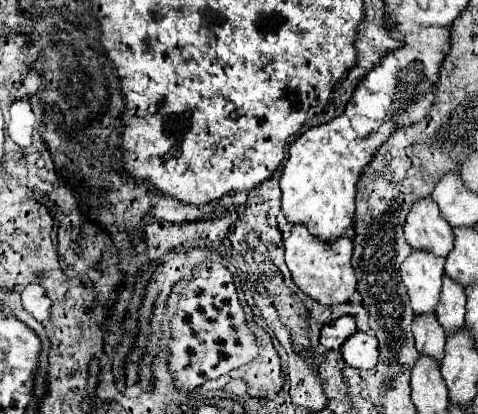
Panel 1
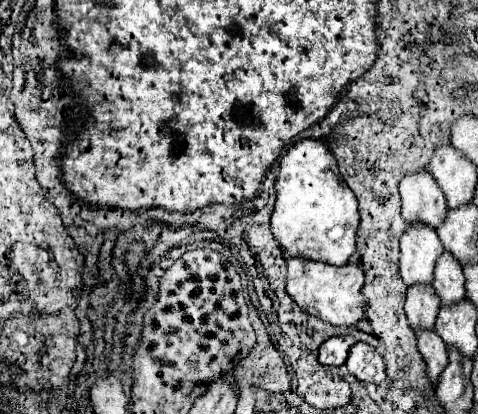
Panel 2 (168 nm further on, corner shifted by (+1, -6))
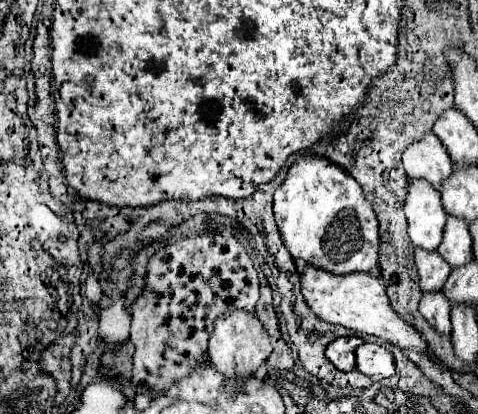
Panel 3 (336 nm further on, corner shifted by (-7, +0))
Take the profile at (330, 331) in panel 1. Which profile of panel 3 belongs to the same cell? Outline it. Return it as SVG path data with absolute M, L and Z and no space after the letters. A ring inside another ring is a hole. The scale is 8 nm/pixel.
M336 338L328 344L326 348L326 356L330 358L330 362L342 370L342 372L350 372L354 368L354 350L364 342L364 338Z

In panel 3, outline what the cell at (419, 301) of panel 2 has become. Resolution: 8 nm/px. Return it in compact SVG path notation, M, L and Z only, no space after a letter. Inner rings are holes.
M416 248L416 268L422 292L442 290L444 282L448 280L448 274L452 272L452 268L444 262L444 258L438 252L426 252L418 248Z

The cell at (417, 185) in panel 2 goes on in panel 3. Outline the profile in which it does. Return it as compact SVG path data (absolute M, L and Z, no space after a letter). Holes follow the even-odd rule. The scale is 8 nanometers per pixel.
M426 134L420 142L406 148L402 154L406 178L424 178L434 190L442 190L442 182L452 176L452 160L442 142L434 134Z

